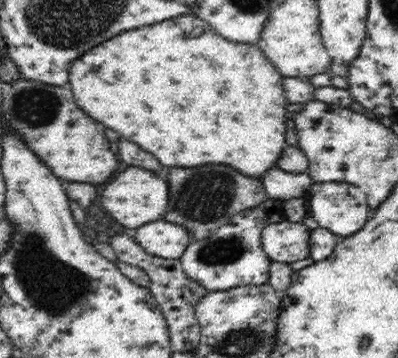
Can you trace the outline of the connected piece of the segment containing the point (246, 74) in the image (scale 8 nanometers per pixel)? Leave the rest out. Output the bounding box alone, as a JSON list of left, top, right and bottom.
[69,16,288,182]

